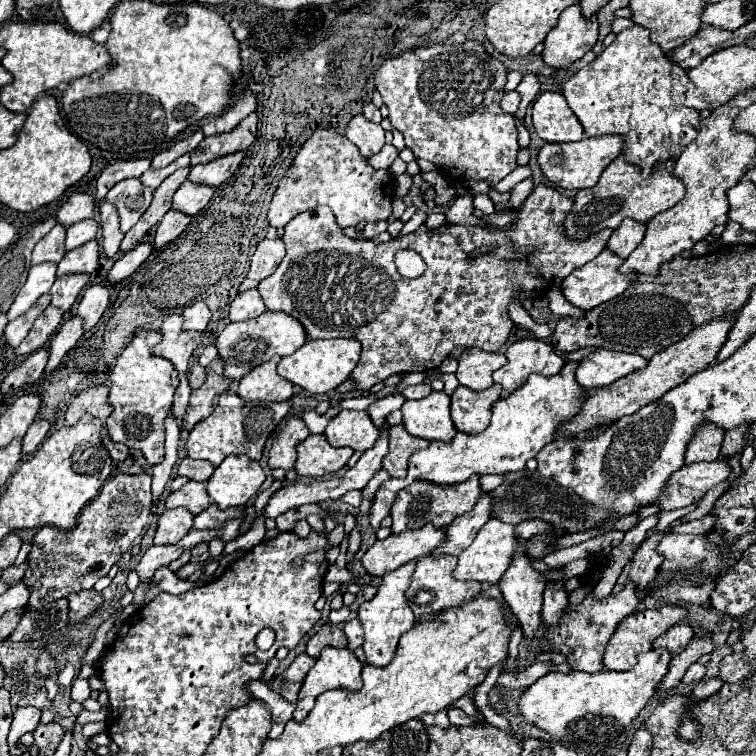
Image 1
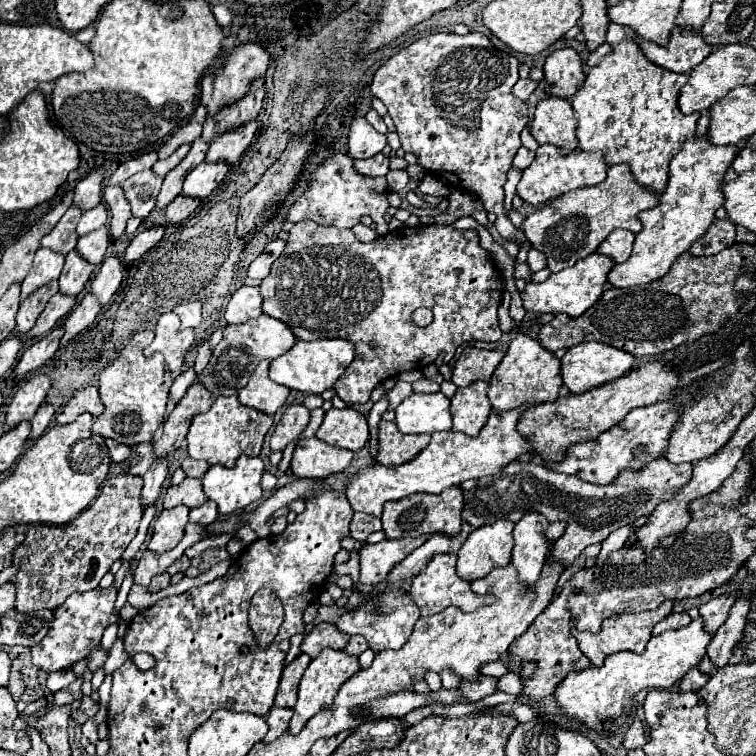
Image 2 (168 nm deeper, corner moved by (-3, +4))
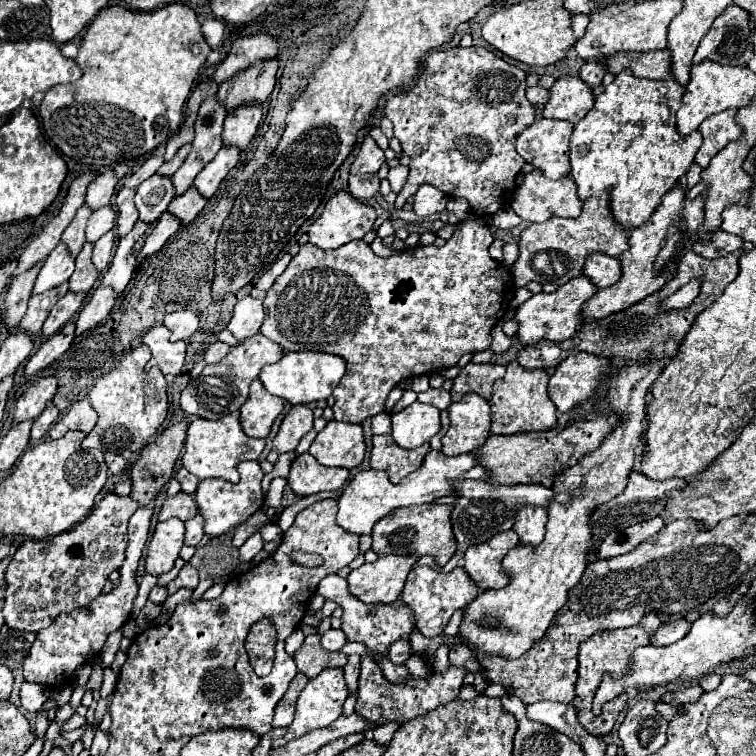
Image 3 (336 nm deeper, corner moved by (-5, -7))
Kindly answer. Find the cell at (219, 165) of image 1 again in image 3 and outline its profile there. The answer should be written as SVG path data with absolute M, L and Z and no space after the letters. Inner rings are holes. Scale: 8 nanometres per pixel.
M260 103L236 107L226 117L226 123L224 123L224 133L222 133L224 145L238 145L240 149L244 149L252 141L260 119L262 119Z

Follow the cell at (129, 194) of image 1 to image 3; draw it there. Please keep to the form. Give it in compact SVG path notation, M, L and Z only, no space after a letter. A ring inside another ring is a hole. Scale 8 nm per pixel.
M154 173L136 191L136 207L140 219L144 223L156 221L168 209L168 203L174 199L174 195L176 191L172 187L172 179Z

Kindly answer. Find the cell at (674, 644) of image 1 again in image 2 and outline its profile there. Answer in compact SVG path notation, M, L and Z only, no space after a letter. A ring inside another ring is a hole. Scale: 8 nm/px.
M684 612L684 614L670 614L670 616L666 616L654 630L652 630L652 634L662 634L662 632L666 632L666 630L678 630L678 628L682 628L682 626L686 626L686 624L690 624L692 620L690 620L690 616Z

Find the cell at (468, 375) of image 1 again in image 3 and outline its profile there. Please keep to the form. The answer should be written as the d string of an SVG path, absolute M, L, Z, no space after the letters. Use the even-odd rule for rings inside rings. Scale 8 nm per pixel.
M468 363L460 371L460 375L454 379L454 387L450 391L452 393L452 401L460 401L466 393L478 393L484 399L490 399L494 381L500 379L504 373L506 373L506 369L502 365Z

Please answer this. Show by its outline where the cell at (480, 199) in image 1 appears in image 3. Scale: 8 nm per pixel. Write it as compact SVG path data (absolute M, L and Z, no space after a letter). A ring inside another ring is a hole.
M454 47L454 49L444 49L444 51L432 51L426 57L426 63L424 63L420 75L416 77L414 87L408 93L400 93L400 95L388 99L388 103L386 103L386 117L394 125L394 137L402 143L402 151L410 157L410 175L406 179L406 185L402 187L402 191L396 197L396 203L394 203L396 209L402 209L402 205L406 203L406 199L412 197L422 183L430 183L430 185L438 187L442 193L446 193L450 197L464 197L478 217L492 217L496 211L506 209L510 205L512 193L516 189L516 175L524 167L524 159L516 153L516 137L518 137L520 131L524 131L526 127L530 127L534 123L534 117L536 117L534 105L528 103L528 99L526 99L526 73L522 69L518 69L518 67L502 61L500 57L496 57L494 53L490 53L484 47L466 47L466 49L464 47Z

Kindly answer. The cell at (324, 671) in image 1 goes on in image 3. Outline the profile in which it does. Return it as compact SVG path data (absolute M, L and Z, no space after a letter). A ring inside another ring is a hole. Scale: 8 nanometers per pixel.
M324 669L318 677L310 679L308 685L302 689L298 703L296 703L296 715L292 725L288 727L288 733L282 739L272 741L272 749L286 745L288 741L306 735L308 731L320 729L320 727L328 727L330 723L334 723L340 715L342 715L342 705L348 697L348 689L346 689L346 681L344 681L344 671L342 669Z

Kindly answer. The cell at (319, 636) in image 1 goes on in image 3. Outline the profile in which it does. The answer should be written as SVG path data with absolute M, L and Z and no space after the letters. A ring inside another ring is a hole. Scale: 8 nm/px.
M308 635L304 645L292 655L298 671L302 671L308 679L316 677L326 667L344 667L348 657L342 651L330 653L320 647L320 635Z

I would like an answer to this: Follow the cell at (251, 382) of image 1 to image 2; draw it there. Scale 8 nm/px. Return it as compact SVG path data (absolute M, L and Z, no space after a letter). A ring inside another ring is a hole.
M262 360L254 370L254 374L250 376L248 384L238 392L238 398L242 404L250 408L274 414L280 406L286 404L290 390L270 380L268 370L270 370L270 360Z

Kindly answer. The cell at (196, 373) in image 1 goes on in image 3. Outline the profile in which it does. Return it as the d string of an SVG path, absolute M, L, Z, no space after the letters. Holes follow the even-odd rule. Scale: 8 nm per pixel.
M216 341L216 343L212 343L212 345L208 347L208 351L206 351L206 355L204 355L204 361L206 361L206 363L218 363L230 349L232 349L230 345L226 345L226 343L222 343L222 341Z

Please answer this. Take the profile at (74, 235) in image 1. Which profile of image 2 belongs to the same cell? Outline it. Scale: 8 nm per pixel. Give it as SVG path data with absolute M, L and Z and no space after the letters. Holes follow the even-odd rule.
M98 204L96 208L82 214L82 218L76 226L76 234L82 236L82 234L88 234L88 232L94 232L94 230L102 228L106 224L106 218L108 218L108 214L106 214L104 204Z

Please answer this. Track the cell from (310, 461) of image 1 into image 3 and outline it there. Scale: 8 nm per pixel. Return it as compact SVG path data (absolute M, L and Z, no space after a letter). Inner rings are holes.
M310 453L298 455L288 473L288 485L300 497L314 495L320 491L334 491L344 487L350 477L348 469L322 467Z

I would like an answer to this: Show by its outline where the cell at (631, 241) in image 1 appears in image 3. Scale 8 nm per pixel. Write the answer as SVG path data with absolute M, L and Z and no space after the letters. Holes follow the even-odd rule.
M592 253L588 255L584 267L582 267L582 275L586 275L588 279L592 279L592 283L598 287L598 289L604 289L604 287L610 287L614 285L620 275L622 275L622 269L620 269L620 261L618 259L612 259L604 253Z

